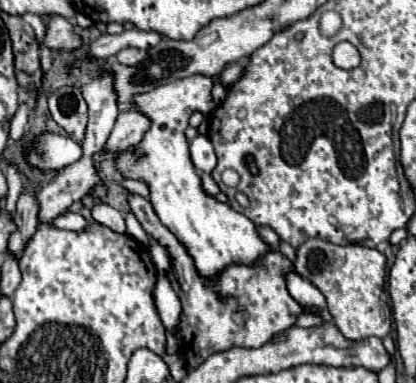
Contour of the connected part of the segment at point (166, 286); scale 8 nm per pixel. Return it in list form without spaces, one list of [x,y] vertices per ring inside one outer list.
[[[165,272],[157,274],[157,286],[155,286],[153,298],[155,296],[157,296],[155,306],[157,306],[157,312],[159,312],[163,326],[169,332],[177,332],[179,320],[181,320],[181,302],[179,302],[179,296],[173,292],[171,282],[169,282]]]

